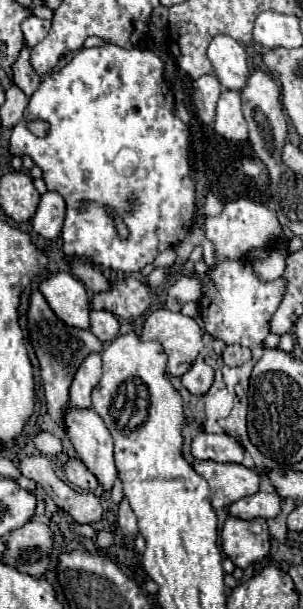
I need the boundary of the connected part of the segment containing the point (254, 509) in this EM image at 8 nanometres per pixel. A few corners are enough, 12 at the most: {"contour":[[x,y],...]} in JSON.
{"contour":[[256,492],[236,500],[228,514],[240,520],[276,518],[280,496]]}

